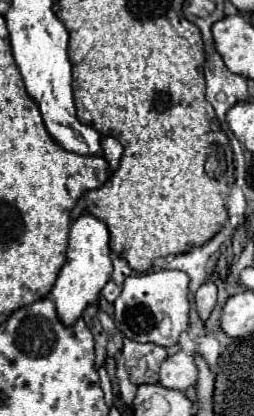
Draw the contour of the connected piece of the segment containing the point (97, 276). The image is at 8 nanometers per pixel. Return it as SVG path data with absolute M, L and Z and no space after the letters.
M83 212L71 226L69 232L69 250L67 250L67 262L63 264L59 278L51 290L51 298L57 306L59 320L65 326L71 326L77 318L81 318L81 312L87 308L89 302L95 302L101 288L111 280L113 264L109 258L109 230L107 226L97 220L93 214Z

